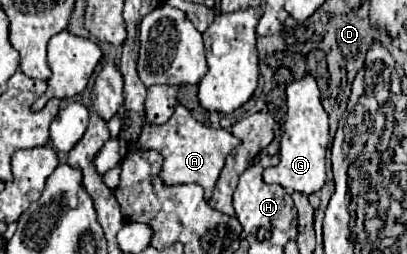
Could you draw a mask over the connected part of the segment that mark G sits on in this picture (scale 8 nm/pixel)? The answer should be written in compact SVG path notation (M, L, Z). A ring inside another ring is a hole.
M304 75L298 81L292 81L286 87L286 123L284 123L284 135L280 139L280 163L278 167L268 167L264 171L266 183L282 185L288 193L316 193L326 183L326 167L324 157L326 149L330 145L328 135L328 115L320 103L320 91L312 75Z

